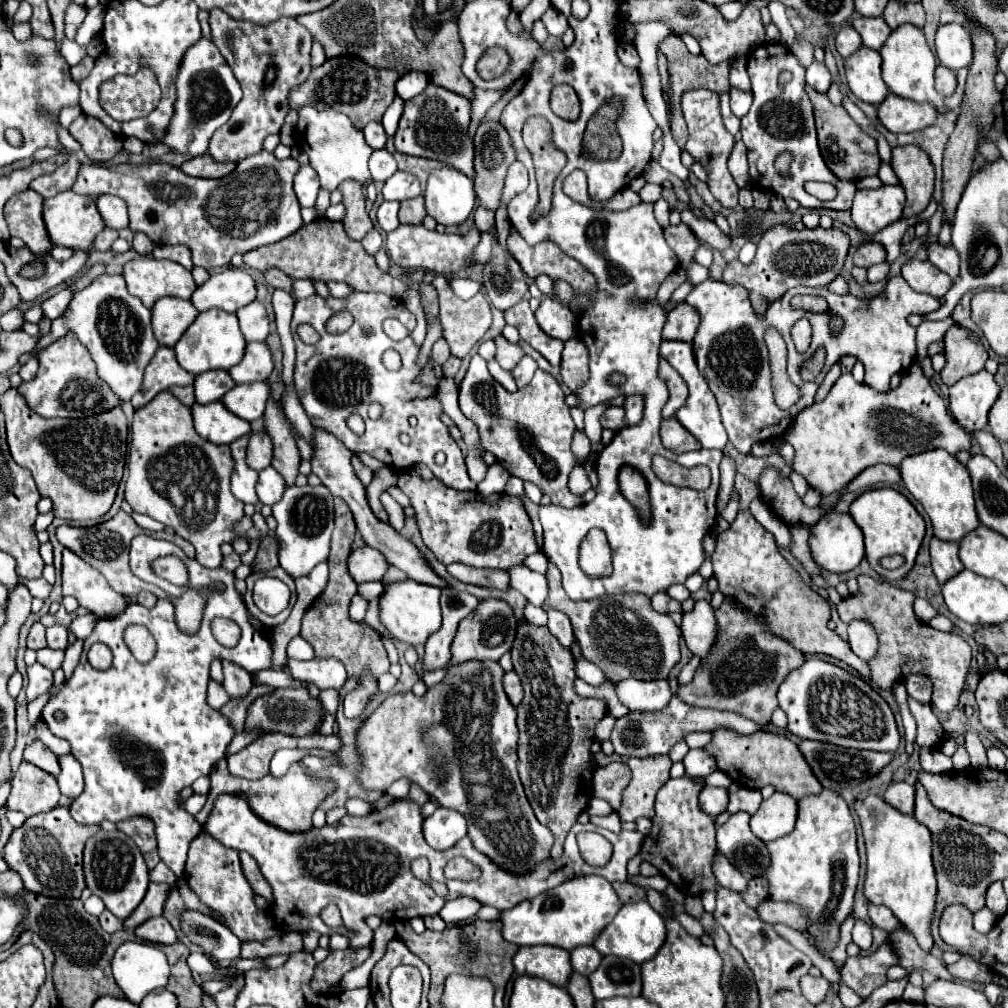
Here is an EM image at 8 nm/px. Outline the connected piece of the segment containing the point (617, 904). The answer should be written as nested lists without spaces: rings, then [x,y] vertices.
[[[581,876],[565,880],[561,886],[535,896],[533,900],[519,902],[515,908],[503,912],[503,938],[517,946],[559,946],[573,950],[583,944],[593,944],[597,934],[615,918],[621,908],[621,900],[611,882],[603,876]]]

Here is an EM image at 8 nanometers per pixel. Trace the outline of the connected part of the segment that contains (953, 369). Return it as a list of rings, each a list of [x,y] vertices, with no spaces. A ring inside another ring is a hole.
[[[953,326],[945,334],[945,356],[947,364],[941,372],[941,380],[947,386],[953,386],[963,376],[975,374],[985,366],[987,350],[979,344],[967,338],[967,330],[961,326]]]

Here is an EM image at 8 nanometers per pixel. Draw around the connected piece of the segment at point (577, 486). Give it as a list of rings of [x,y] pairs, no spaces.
[[[575,466],[575,468],[571,470],[569,488],[571,488],[571,492],[573,492],[575,496],[581,496],[581,494],[585,494],[585,492],[591,488],[591,482],[589,482],[589,478],[587,478],[587,474],[585,474],[585,470],[583,470],[581,466]]]

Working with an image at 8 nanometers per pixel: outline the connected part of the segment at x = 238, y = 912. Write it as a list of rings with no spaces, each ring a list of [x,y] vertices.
[[[205,830],[191,842],[185,866],[185,880],[189,888],[199,896],[201,904],[215,910],[221,916],[223,926],[227,926],[239,940],[267,940],[279,930],[275,928],[275,920],[271,920],[271,912],[267,908],[255,906],[255,892],[243,876],[239,852],[235,852],[233,848],[223,848],[223,844],[219,844]]]

